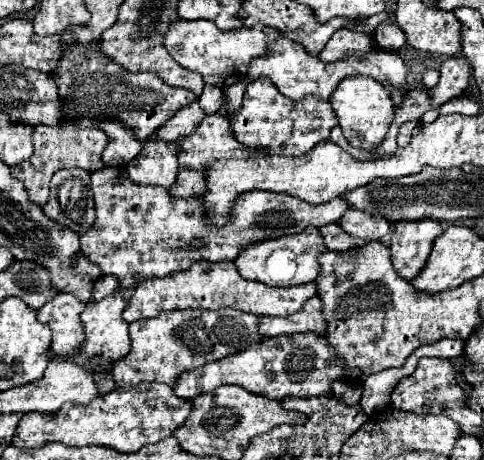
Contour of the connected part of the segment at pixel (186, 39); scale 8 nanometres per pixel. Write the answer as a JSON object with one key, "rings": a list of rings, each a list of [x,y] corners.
{"rings":[[[177,19],[175,23],[169,25],[165,33],[165,49],[167,53],[185,69],[201,73],[203,81],[207,85],[225,89],[229,85],[235,85],[235,81],[241,81],[241,77],[247,73],[251,59],[263,57],[267,51],[267,43],[277,39],[279,31],[265,27],[265,25],[253,25],[253,27],[241,27],[241,29],[229,29],[221,31],[213,21],[197,19],[197,21],[187,21],[187,19]]]}

